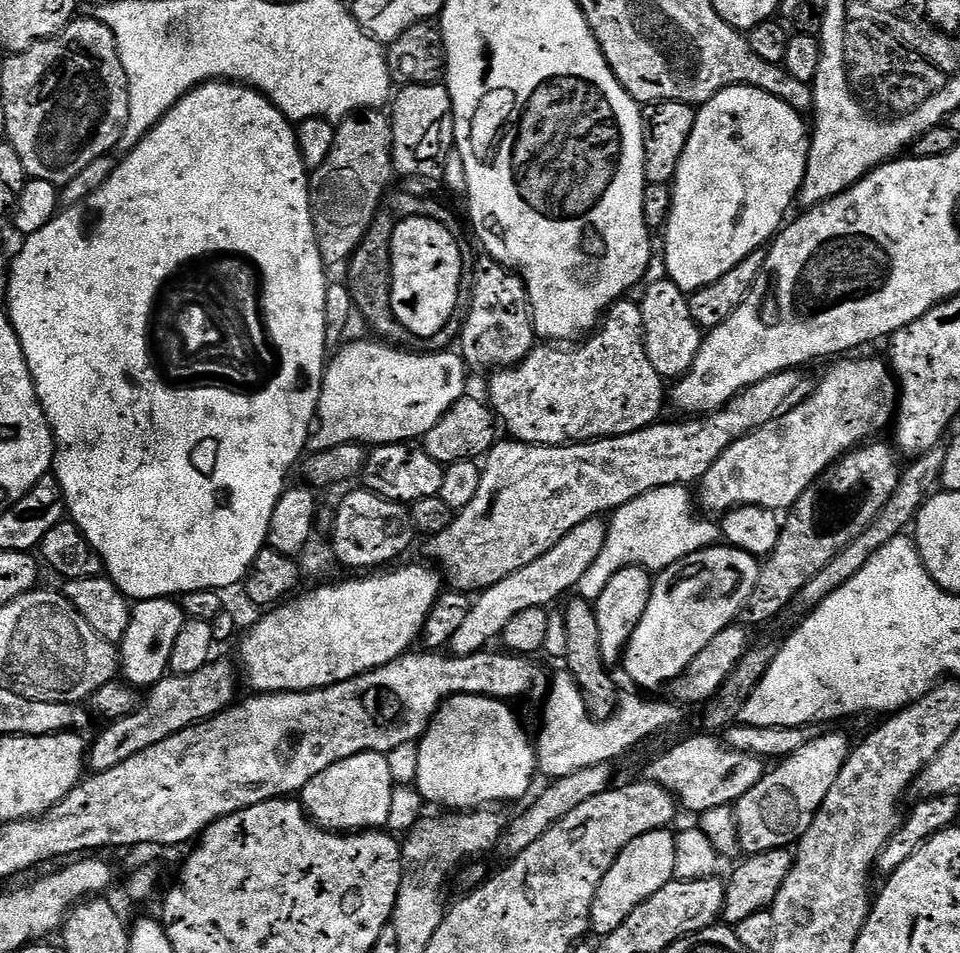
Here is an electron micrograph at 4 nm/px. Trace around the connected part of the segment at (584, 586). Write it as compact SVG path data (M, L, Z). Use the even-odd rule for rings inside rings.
M668 485L656 488L628 504L615 509L609 521L605 550L595 560L578 585L579 597L593 604L606 590L618 571L638 565L651 572L664 572L668 567L689 559L704 548L715 547L723 539L719 523L700 520L694 514L694 498L687 487ZM612 548L616 548L612 550Z

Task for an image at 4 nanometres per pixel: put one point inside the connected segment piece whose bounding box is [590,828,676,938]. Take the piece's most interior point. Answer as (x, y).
(644, 866)

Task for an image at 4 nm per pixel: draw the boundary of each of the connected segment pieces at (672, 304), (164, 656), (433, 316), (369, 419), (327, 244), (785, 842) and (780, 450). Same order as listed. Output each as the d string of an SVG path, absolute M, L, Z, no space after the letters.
M661 278L645 290L644 297L639 297L638 303L642 310L646 354L650 362L654 362L654 370L665 378L679 378L691 372L700 352L702 329L690 314L686 293L674 281Z
M172 598L142 600L132 608L132 621L118 648L122 676L128 679L125 681L129 685L148 690L169 675L174 642L178 642L178 634L182 634L185 623L186 613L183 607Z
M408 214L397 219L392 235L392 291L390 307L396 315L396 323L405 333L416 336L436 336L452 320L456 312L456 303L460 300L460 283L465 283L464 256L460 253L457 233L450 231L447 223L440 224L428 214Z
M368 340L348 344L336 357L333 355L327 361L318 409L318 427L314 432L315 451L321 452L339 444L379 446L419 441L453 406L464 399L464 383L467 382L470 372L459 351L415 356L412 352L387 348L384 345L387 343L376 343L380 344L371 344Z
M384 110L353 112L339 121L334 150L330 158L315 169L310 180L312 220L316 223L316 241L325 265L347 265L366 238L370 226L381 211L384 195L392 184L392 121Z
M828 732L825 736L813 735L808 743L794 754L784 757L767 771L754 786L734 805L736 829L741 849L745 853L769 852L779 848L791 849L810 830L826 794L838 782L842 766L848 760L850 743L840 732Z
M852 358L841 359L836 362L841 364L834 365L824 377L819 377L815 392L807 400L788 413L774 417L764 428L757 429L729 446L698 483L699 507L717 514L733 512L736 508L787 510L796 504L800 495L811 484L816 483L841 456L847 456L857 446L875 437L872 435L882 431L887 424L889 427L898 411L898 385L891 367L880 360L848 359Z

